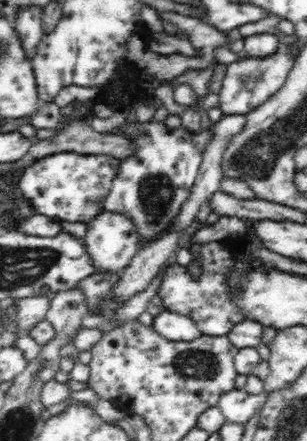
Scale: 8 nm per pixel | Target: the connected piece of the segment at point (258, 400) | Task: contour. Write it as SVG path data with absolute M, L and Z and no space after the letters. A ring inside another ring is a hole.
M234 388L220 394L217 406L224 414L226 421L233 424L246 424L256 413L261 413L266 398L266 391L259 394L249 394L243 389Z

